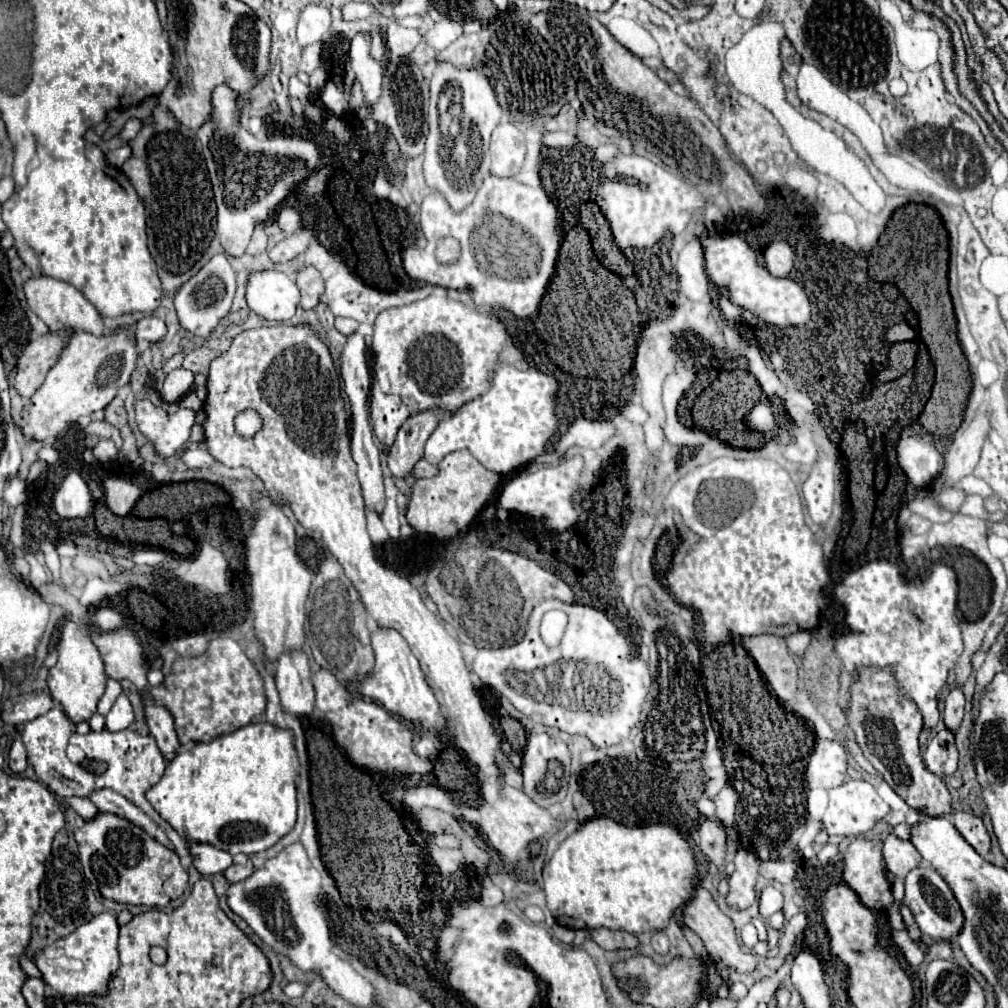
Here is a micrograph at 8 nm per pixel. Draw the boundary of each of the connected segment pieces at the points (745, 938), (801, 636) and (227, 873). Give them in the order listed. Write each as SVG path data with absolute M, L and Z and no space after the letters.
M746 924L742 930L740 930L740 938L742 938L742 944L744 946L754 946L758 942L758 934L756 934L756 928L752 924Z
M796 632L796 634L792 634L792 636L786 638L788 648L790 648L796 656L800 656L800 658L806 656L806 652L808 652L808 648L810 648L810 642L812 642L812 634L810 634L810 632Z
M246 862L246 864L232 864L230 868L224 870L224 878L226 878L230 884L234 884L234 882L240 882L240 880L248 878L252 872L254 872L254 868L252 868L250 862Z

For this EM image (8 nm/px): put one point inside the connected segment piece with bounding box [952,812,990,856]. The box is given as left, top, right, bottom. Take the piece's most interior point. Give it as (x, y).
(970, 826)

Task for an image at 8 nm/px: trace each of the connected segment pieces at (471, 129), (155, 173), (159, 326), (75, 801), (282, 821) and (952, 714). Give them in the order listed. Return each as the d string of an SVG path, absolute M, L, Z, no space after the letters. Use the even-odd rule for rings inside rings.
M438 62L436 70L430 78L430 106L428 106L428 138L426 138L426 160L424 160L424 178L428 182L428 186L432 190L440 190L446 198L446 202L450 204L450 208L454 212L462 212L466 210L474 196L478 186L478 180L482 184L484 176L488 174L488 168L484 166L486 156L488 156L488 134L492 132L492 128L500 122L502 118L502 106L498 104L494 86L490 84L490 78L478 70L460 70L450 62ZM456 86L460 88L460 108L462 108L462 116L460 116L460 130L456 136L450 136L446 132L442 132L442 124L440 124L440 112L438 112L438 98L440 94L450 88Z
M154 110L130 144L132 156L122 170L146 206L150 254L164 270L186 272L210 246L216 226L216 204L200 140L194 130L176 122L170 112Z
M144 316L138 324L136 324L136 338L142 340L142 342L148 342L148 344L156 344L160 342L168 328L166 328L166 322L156 318L156 316Z
M70 796L66 798L66 802L84 818L84 820L90 820L92 816L98 814L98 808L88 800L88 798L80 798L80 796Z
M258 722L258 724L248 724L248 726L242 726L238 730L234 730L232 734L226 734L226 736L218 736L216 740L212 742L206 742L206 744L196 744L192 746L188 752L180 752L168 766L166 766L166 772L164 772L164 780L160 780L160 784L154 784L150 790L148 790L148 800L150 804L160 812L160 816L170 822L170 826L184 838L188 840L196 840L196 842L208 842L220 850L226 850L230 854L256 854L256 852L262 852L262 850L268 850L272 848L282 836L286 836L294 824L296 824L296 784L298 784L298 778L300 778L300 760L298 760L298 754L296 754L296 746L294 746L294 734L290 728L280 728L276 724L270 724L270 722Z
M954 688L948 696L946 696L946 710L944 710L944 722L950 730L956 730L962 722L962 716L964 716L964 704L966 704L966 698L964 698L964 692L960 688Z

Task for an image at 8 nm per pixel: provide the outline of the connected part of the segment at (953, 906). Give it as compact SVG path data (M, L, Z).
M924 862L916 868L912 868L904 878L904 888L906 888L904 906L908 906L912 910L922 932L926 932L928 936L932 936L936 940L948 940L950 936L960 932L962 922L964 922L960 906L958 906L952 890L948 888L948 884L942 880L942 876L930 864Z

